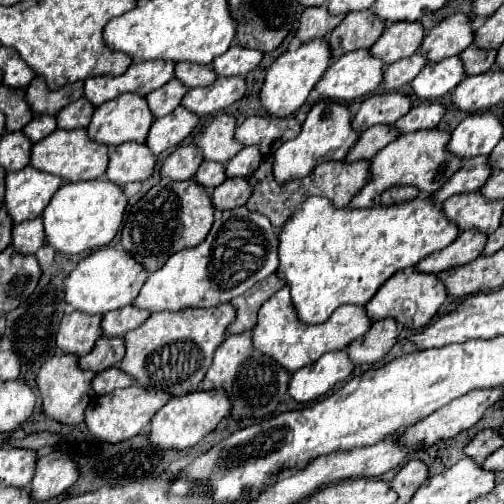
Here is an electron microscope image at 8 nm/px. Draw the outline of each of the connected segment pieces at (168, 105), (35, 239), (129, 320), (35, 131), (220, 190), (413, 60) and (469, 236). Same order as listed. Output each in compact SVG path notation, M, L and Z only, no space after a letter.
M170 80L162 88L156 88L154 92L150 92L146 96L146 102L148 102L152 116L162 118L162 116L170 114L180 104L180 100L186 92L188 92L188 88L184 88L178 80Z
M40 218L16 224L12 228L12 248L22 256L34 254L44 244L44 226Z
M126 306L122 310L108 312L100 322L102 336L104 338L122 338L128 330L136 330L136 326L140 326L148 316L150 316L150 312L138 310L134 306Z
M42 114L42 116L34 116L24 128L22 128L22 132L24 132L24 136L30 140L30 142L40 142L42 138L46 138L50 132L54 132L56 130L56 118L54 116L46 116L46 114Z
M228 178L212 192L212 204L216 210L228 210L244 206L250 198L252 190L246 182L246 178Z
M418 52L408 56L408 58L402 58L400 62L394 62L390 66L386 66L384 68L384 78L382 78L382 88L386 92L400 90L402 86L410 84L424 66L426 66L426 60Z
M478 230L460 232L458 238L450 246L426 256L414 268L422 274L438 274L454 266L464 266L480 256L484 244L486 244L486 236L480 234Z

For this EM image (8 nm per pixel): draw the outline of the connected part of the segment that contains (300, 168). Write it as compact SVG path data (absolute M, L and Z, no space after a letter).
M320 100L318 104L312 106L308 112L302 132L294 138L284 142L276 152L274 152L274 164L272 164L272 174L276 182L292 182L296 178L308 176L314 166L320 162L330 162L330 160L342 160L350 146L358 140L360 132L352 130L350 126L350 112L346 106L330 100Z

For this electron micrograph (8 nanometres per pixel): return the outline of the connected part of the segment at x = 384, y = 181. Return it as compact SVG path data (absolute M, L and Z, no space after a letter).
M420 130L412 134L398 136L394 142L384 146L372 160L370 160L370 178L364 188L350 200L348 208L374 208L380 206L380 194L394 188L394 186L416 186L420 192L434 192L444 184L452 172L456 172L462 164L460 158L452 156L446 150L450 140L448 132L440 130Z

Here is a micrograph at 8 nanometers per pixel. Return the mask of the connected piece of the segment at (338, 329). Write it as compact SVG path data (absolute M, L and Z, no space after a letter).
M288 288L278 290L258 312L258 322L252 330L252 344L258 352L264 356L270 356L274 362L278 362L282 368L286 368L290 374L296 370L316 362L326 352L344 350L352 340L364 336L368 328L372 326L370 318L366 316L362 306L340 306L332 312L332 316L318 326L306 326L296 320L290 292Z

